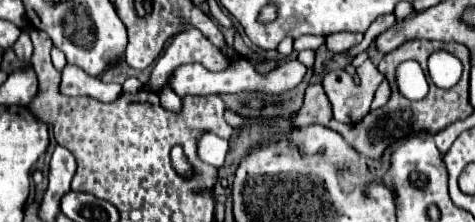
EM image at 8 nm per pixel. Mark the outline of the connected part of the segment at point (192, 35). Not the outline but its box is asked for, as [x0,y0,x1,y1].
[147,24,231,90]

